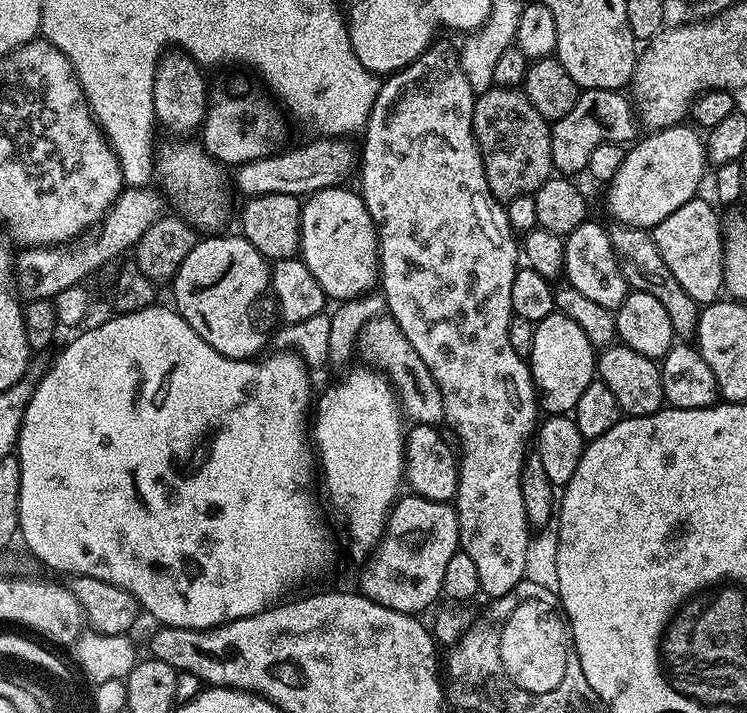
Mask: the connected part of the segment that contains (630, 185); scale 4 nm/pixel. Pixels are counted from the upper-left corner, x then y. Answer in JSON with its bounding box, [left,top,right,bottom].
[607,122,710,228]

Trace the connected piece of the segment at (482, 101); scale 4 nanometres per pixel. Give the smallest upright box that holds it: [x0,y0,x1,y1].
[472,85,552,202]

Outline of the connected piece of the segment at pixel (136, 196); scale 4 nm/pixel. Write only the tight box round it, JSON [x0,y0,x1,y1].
[14,186,166,302]

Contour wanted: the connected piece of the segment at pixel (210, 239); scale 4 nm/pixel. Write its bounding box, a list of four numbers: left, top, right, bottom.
[170,234,270,360]

